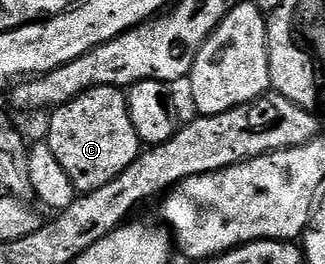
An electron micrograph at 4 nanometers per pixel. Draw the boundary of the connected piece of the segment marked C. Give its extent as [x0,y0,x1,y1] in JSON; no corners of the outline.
[45,86,141,195]

